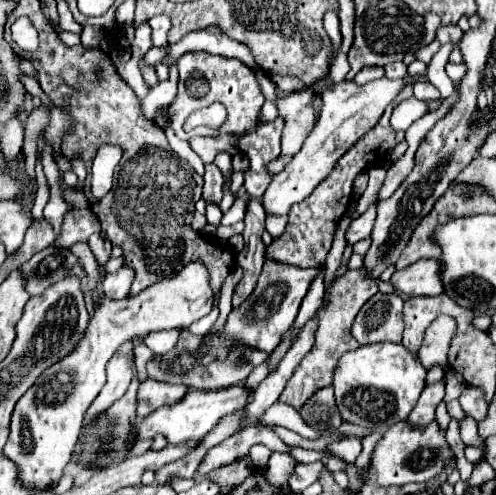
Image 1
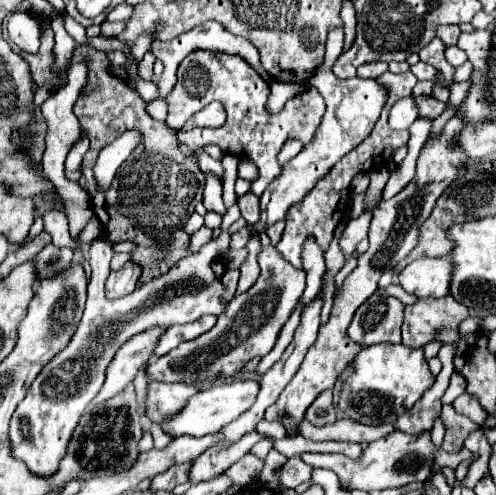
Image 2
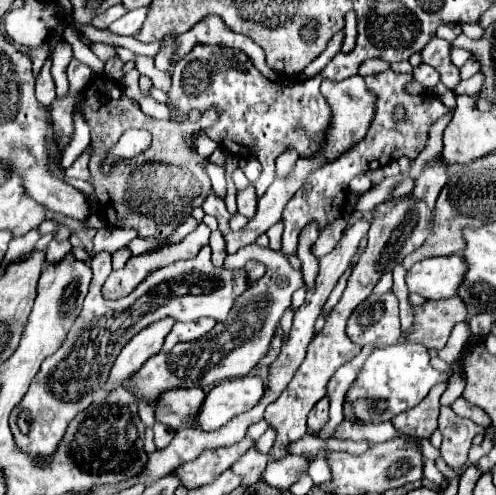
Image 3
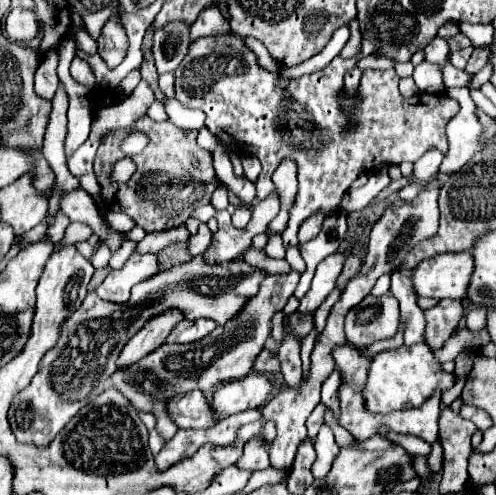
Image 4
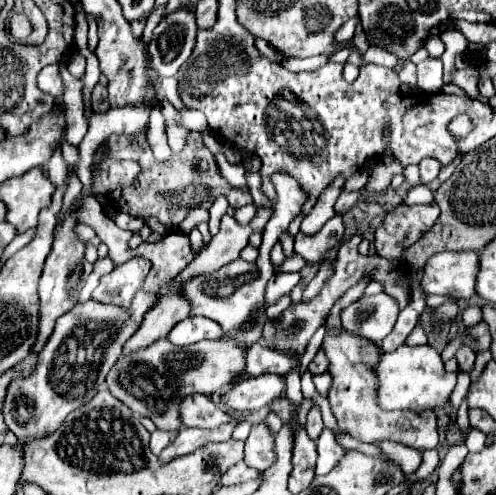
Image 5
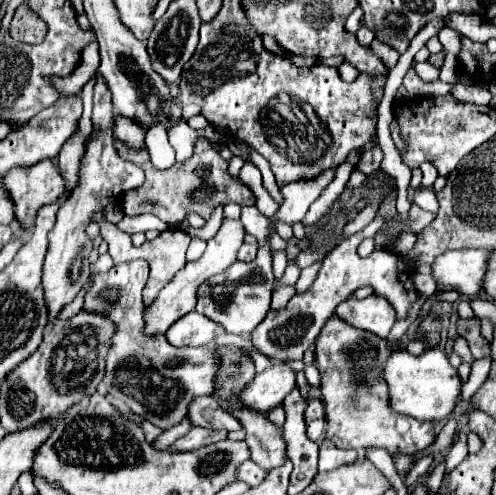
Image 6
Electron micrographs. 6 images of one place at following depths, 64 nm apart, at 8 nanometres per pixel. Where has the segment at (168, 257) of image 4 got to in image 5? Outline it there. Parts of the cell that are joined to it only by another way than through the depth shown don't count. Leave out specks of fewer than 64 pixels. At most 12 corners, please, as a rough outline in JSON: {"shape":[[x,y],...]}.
{"shape":[[166,232],[148,246],[152,270],[144,292],[156,292],[192,262],[188,234]]}

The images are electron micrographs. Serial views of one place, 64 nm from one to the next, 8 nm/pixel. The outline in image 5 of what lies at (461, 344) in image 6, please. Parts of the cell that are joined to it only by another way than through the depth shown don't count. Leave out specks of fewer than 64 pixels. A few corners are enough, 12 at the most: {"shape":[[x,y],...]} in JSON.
{"shape":[[463,345],[455,355],[459,369],[470,373],[476,353]]}

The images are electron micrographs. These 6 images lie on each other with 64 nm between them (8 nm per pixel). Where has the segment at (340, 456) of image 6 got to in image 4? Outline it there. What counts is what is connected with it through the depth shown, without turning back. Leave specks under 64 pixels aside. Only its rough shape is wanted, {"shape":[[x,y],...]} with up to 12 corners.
{"shape":[[322,426],[314,448],[318,458],[312,466],[314,478],[330,472],[340,448],[328,426]]}

